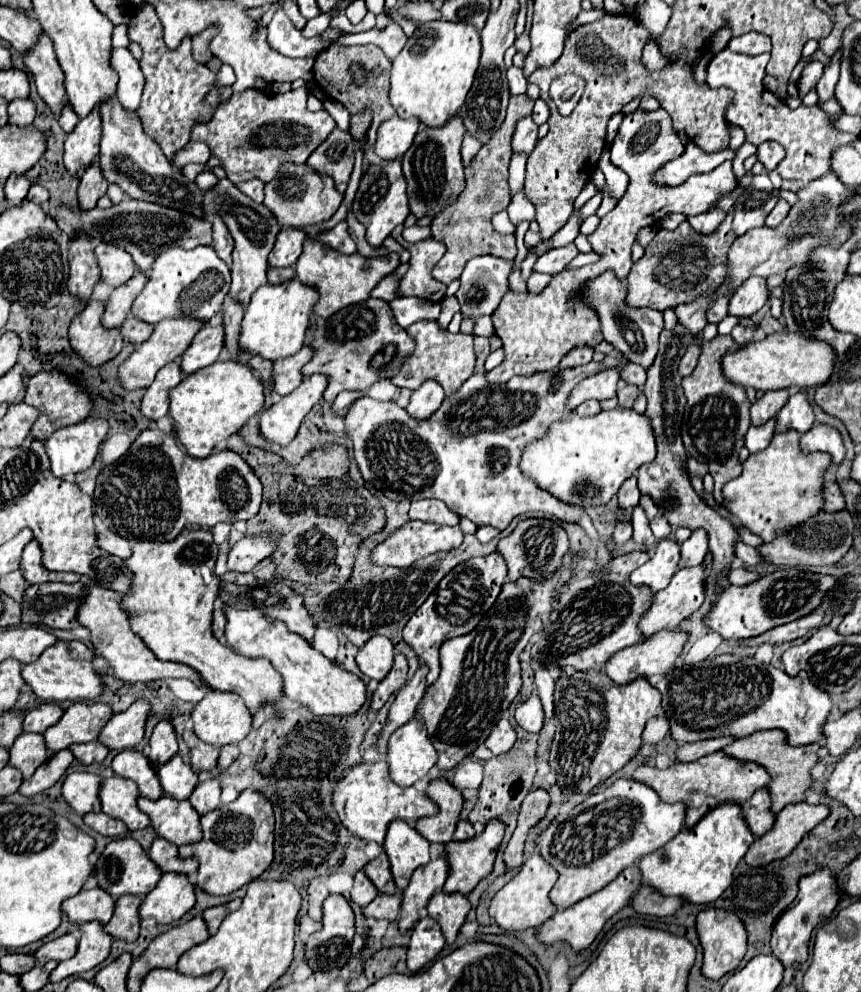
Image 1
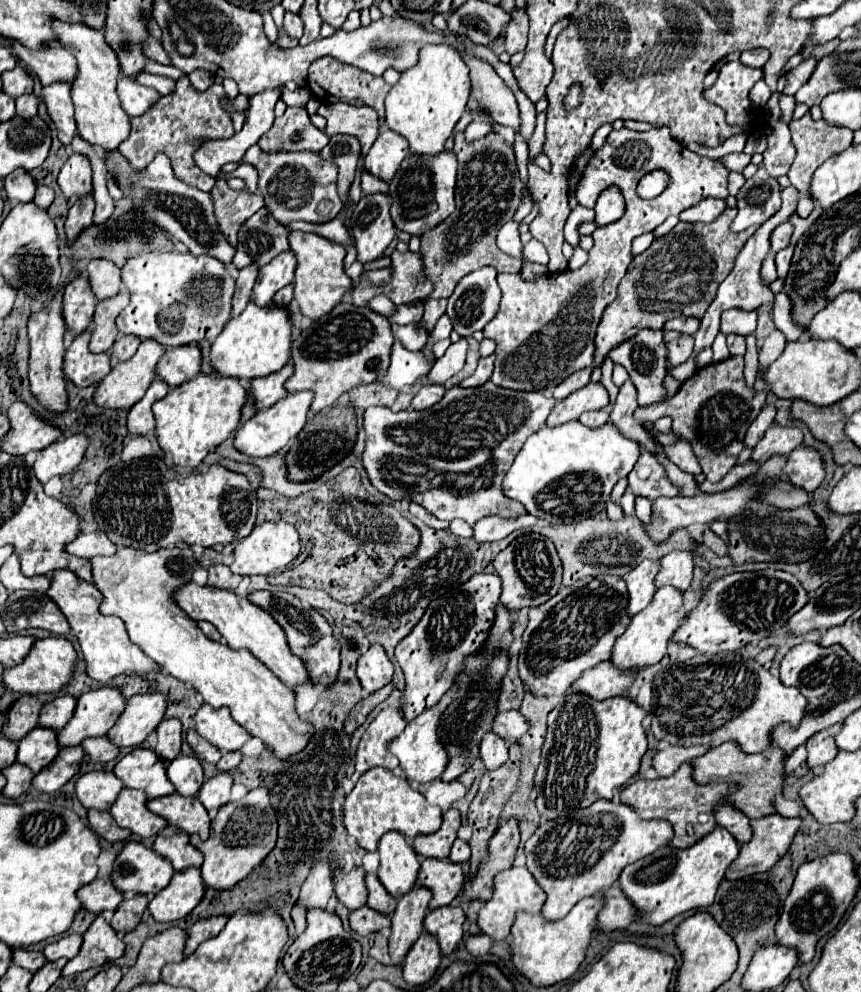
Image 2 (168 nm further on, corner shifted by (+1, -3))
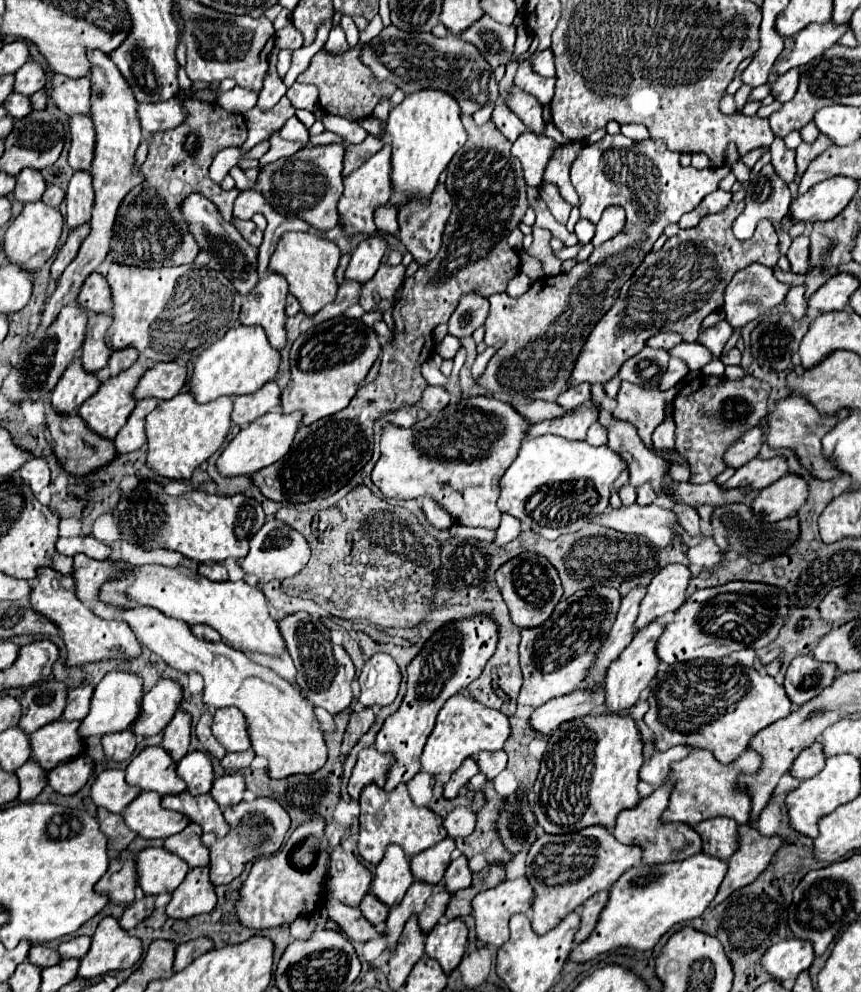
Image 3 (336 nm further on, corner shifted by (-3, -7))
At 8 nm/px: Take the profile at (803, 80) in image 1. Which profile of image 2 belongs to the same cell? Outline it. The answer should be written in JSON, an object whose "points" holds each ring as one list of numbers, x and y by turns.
{"points":[[807,57,799,67,791,69,787,75,787,85,783,89,785,95,795,95,795,91,799,91,799,87,803,87,803,83,807,83,807,79,811,77,811,71,815,71,815,59]]}

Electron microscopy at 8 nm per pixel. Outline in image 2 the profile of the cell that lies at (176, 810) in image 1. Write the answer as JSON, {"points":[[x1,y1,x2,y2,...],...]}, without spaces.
{"points":[[177,793,167,797,157,797,147,801,147,809,159,817,165,817,169,825,179,827,181,831,193,835,197,833,201,839,209,837,209,815,201,801,193,797,181,797]]}

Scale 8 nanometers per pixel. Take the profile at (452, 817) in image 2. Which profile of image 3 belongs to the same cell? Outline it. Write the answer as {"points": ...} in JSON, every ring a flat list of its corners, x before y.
{"points":[[443,839,439,845,415,855,411,859,411,873,415,877,415,881,423,881,423,883,441,883,443,873,447,869,447,865,451,863,451,853,455,849,455,841,453,839]]}

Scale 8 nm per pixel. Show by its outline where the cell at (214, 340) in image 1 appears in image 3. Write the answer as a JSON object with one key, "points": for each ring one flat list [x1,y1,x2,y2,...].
{"points":[[155,363,153,367,149,367,145,371,145,375,139,379,133,397,139,399,159,399,159,401,167,401,171,397,175,397,183,385,187,383,187,369,177,365,177,363]]}

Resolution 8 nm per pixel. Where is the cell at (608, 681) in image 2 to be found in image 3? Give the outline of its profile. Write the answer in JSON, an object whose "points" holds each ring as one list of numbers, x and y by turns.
{"points":[[599,685,595,691,573,691,565,697,551,699,549,703,533,709,529,717,529,727,537,733,551,735,561,723,573,721,577,717,587,715,595,707,603,707,603,685]]}

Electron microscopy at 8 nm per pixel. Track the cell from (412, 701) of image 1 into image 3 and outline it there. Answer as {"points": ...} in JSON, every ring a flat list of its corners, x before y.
{"points":[[375,747,363,749,357,757,357,765,353,769,353,775,349,779,347,791,351,795,353,801,359,799,363,787,375,783,379,787,385,785,385,777,387,777,387,769,391,767,391,755,383,755,379,753]]}

